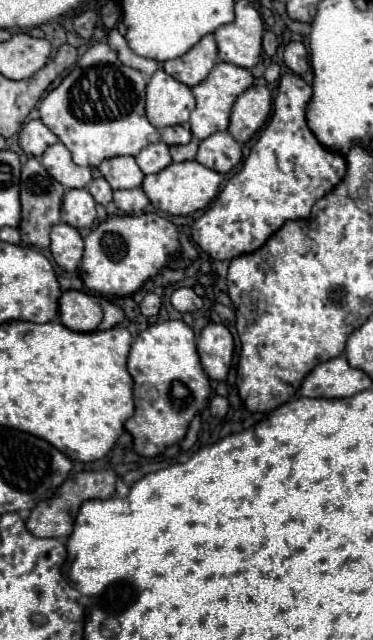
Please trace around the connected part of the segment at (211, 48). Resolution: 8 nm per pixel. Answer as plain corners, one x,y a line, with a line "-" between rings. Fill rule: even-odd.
207,34
205,38
201,38
199,44
195,44
181,58
167,60
163,64
163,70
169,76
177,78
179,82
183,82
187,86
195,86
207,78
207,74
211,72
215,62
217,62
215,38
213,38
213,34

